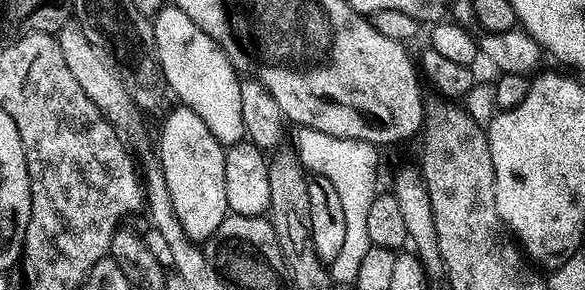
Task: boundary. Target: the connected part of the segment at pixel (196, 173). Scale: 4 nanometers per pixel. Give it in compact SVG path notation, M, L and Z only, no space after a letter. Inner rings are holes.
M185 106L177 107L167 114L158 140L156 136L156 160L162 166L164 182L168 182L168 194L172 194L172 206L184 232L202 242L228 214L228 194L224 194L226 148L212 136L199 114Z

